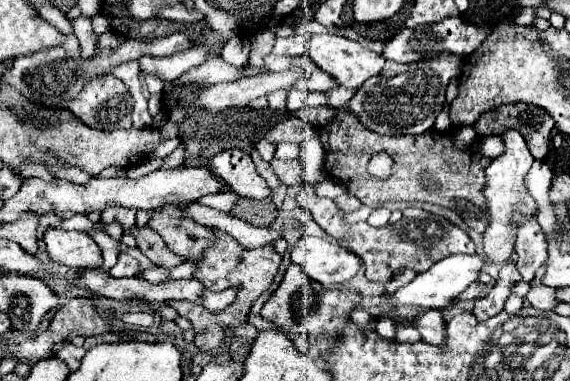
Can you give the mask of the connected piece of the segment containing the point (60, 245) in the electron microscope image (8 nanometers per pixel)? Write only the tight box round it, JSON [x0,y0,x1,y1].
[45,228,101,268]

